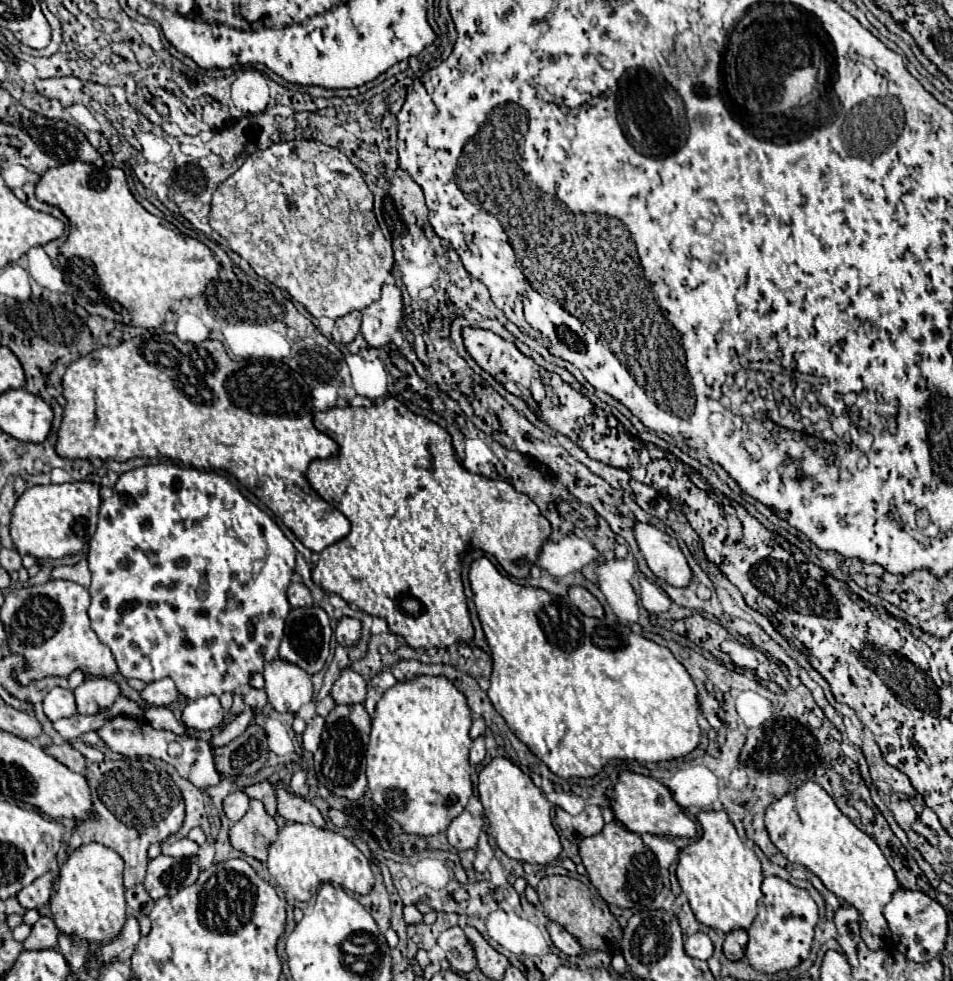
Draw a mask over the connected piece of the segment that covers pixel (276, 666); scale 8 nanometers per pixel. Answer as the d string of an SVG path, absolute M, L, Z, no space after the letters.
M275 657L271 663L265 663L263 677L269 703L279 713L297 713L313 697L311 677L295 663Z

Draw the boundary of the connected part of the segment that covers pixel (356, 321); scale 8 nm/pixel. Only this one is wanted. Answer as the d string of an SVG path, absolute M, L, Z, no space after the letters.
M351 311L349 315L339 317L335 321L335 329L331 333L333 335L333 341L335 343L343 343L343 345L351 343L357 337L359 327L361 327L361 313L359 311Z

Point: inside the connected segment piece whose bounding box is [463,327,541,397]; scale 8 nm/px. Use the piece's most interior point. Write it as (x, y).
(500, 359)

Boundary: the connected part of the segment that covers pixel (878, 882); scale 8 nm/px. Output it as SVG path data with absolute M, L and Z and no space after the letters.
M813 781L783 795L769 805L767 831L775 847L791 861L813 871L839 899L859 911L861 937L871 951L891 947L891 931L883 917L883 905L899 889L895 871L889 867L877 843L845 817L823 787Z

